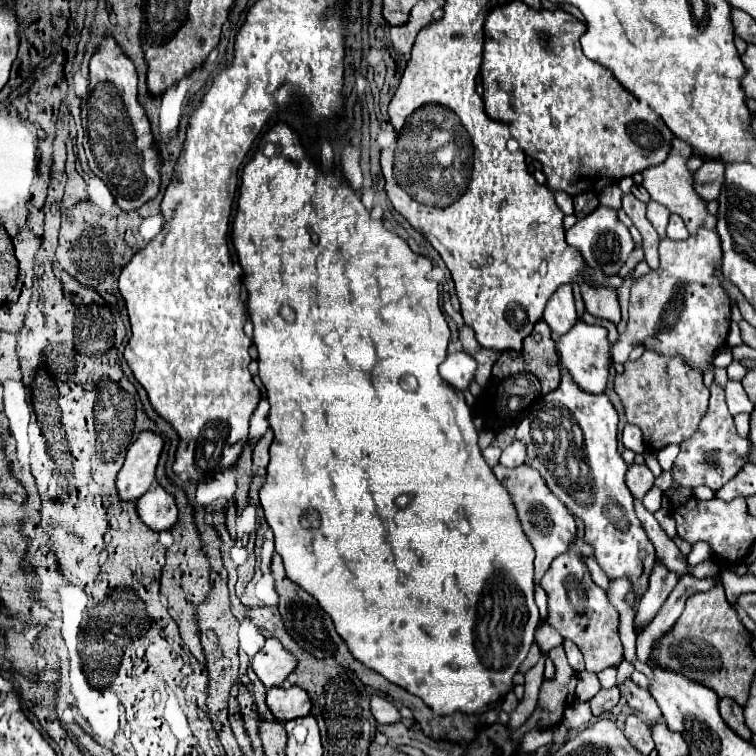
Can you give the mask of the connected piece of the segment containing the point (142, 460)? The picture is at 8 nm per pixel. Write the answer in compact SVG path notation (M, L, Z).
M144 430L130 446L126 462L118 474L116 488L122 500L138 500L154 482L164 440L160 434Z

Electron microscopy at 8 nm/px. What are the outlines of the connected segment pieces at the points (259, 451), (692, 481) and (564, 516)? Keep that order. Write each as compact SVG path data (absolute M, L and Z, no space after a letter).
M268 428L268 432L258 440L258 444L256 444L254 452L252 452L252 460L254 460L256 466L260 466L260 468L266 468L266 466L268 466L268 460L270 460L268 450L270 450L272 440L274 440L274 434L272 434L272 430Z
M712 384L708 412L702 418L700 428L694 434L694 438L688 438L680 446L680 454L674 462L672 476L680 486L688 486L688 488L708 486L716 492L716 490L720 490L720 486L724 486L730 478L734 478L738 474L738 470L748 462L748 454L750 454L750 444L748 444L748 440L740 438L736 432L734 418L728 412L726 402L724 402L724 388L718 384Z
M496 464L492 468L492 472L498 478L498 482L508 490L508 494L510 494L510 498L514 502L514 508L518 512L518 520L522 524L522 530L524 530L524 534L528 536L530 544L536 550L536 562L534 562L536 576L534 576L534 582L540 584L540 578L550 568L552 560L558 554L568 552L570 544L576 540L576 520L566 510L566 506L562 506L562 502L550 492L550 488L546 486L540 472L534 470L532 466L520 464L518 468L506 468L502 464Z

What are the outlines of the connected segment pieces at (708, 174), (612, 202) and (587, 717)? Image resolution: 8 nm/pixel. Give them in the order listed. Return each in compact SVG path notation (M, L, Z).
M714 160L714 162L704 162L702 168L696 172L696 186L698 194L706 200L716 200L720 196L724 184L724 162Z
M610 184L610 186L606 186L606 188L602 190L602 194L600 194L600 204L618 210L620 204L622 204L620 198L622 198L622 190L620 190L620 186L618 186L618 184Z
M568 706L564 712L566 728L580 728L592 720L592 712L588 706Z

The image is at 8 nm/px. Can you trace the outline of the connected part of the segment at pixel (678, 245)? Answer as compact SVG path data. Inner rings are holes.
M698 230L698 236L690 236L688 240L660 240L660 266L650 270L648 274L634 280L630 290L630 318L626 324L626 332L620 334L616 344L612 346L614 362L626 362L634 344L646 344L646 334L656 334L656 352L662 356L680 356L690 368L706 372L712 356L726 344L730 330L730 294L722 286L722 280L714 274L722 264L722 248L716 232Z

